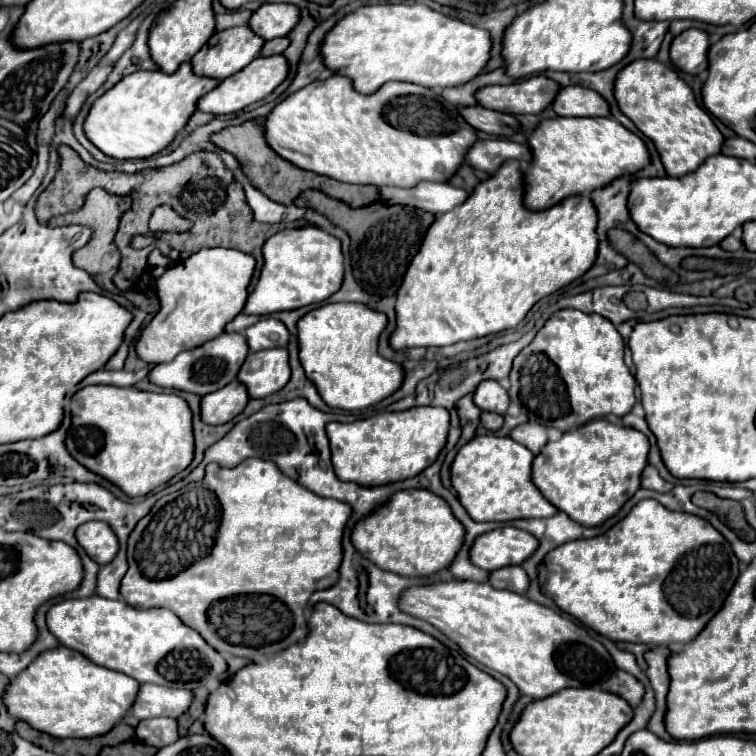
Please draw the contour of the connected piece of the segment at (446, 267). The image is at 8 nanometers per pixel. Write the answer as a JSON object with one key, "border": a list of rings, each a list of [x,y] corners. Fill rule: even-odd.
{"border":[[[511,159],[511,161],[503,163],[501,169],[495,175],[491,175],[487,181],[479,183],[463,205],[459,205],[453,211],[447,211],[447,213],[443,213],[435,219],[435,223],[429,227],[429,231],[427,231],[427,235],[421,243],[419,253],[415,255],[415,259],[411,261],[411,265],[409,265],[405,277],[403,277],[403,287],[399,287],[399,291],[397,291],[397,305],[395,305],[397,329],[391,335],[391,347],[395,351],[411,349],[411,347],[445,347],[445,345],[455,345],[459,341],[471,341],[471,339],[479,339],[479,337],[485,337],[485,335],[491,335],[491,333],[513,329],[525,319],[525,315],[529,313],[529,309],[537,301],[541,301],[543,297],[547,297],[547,295],[555,293],[557,289],[569,285],[571,281],[579,279],[581,275],[585,275],[595,265],[597,249],[599,249],[597,211],[587,193],[585,193],[585,196],[568,197],[549,209],[535,211],[535,213],[523,205],[523,195],[525,195],[525,175],[519,167],[519,161]]]}

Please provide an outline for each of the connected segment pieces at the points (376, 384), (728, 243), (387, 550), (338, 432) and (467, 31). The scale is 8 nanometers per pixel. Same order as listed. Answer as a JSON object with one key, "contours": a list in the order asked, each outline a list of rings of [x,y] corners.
{"contours":[[[[327,303],[299,319],[297,337],[301,365],[329,407],[361,411],[401,389],[405,369],[377,353],[379,337],[385,327],[387,315],[363,303]]],[[[737,229],[737,231],[733,231],[727,239],[723,239],[723,241],[719,243],[719,247],[723,247],[725,251],[739,251],[739,249],[743,249],[741,231],[739,231],[739,229]]],[[[425,489],[395,493],[385,507],[359,521],[351,533],[355,549],[383,571],[403,577],[429,577],[449,569],[463,547],[463,525],[453,515],[447,501]]],[[[415,407],[399,413],[379,413],[355,423],[329,423],[327,435],[331,441],[331,455],[337,477],[359,483],[361,487],[379,487],[383,483],[411,479],[439,457],[449,435],[449,413],[443,407]]],[[[385,3],[385,5],[365,5],[343,17],[325,37],[321,53],[325,65],[339,75],[353,81],[359,93],[375,93],[387,81],[409,81],[423,87],[461,87],[481,75],[489,63],[491,35],[485,29],[467,25],[459,19],[447,17],[429,9],[427,5],[405,5],[405,3]]]]}

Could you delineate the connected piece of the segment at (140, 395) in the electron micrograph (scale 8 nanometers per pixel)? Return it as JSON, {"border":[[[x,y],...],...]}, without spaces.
{"border":[[[91,385],[75,393],[71,403],[73,427],[67,435],[69,453],[93,473],[115,483],[129,497],[143,497],[151,493],[157,485],[165,485],[171,477],[185,471],[195,455],[193,437],[193,413],[187,401],[179,395],[149,393],[135,387],[115,387],[115,385]]]}

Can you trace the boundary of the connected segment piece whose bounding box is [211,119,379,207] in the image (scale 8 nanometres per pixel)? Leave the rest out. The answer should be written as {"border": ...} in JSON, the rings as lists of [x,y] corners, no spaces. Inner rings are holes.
{"border":[[[245,121],[241,125],[235,127],[225,127],[223,131],[211,135],[211,141],[227,151],[231,151],[243,165],[245,173],[251,177],[251,183],[255,183],[255,187],[265,193],[269,199],[275,199],[281,205],[291,205],[295,201],[295,197],[305,191],[305,189],[319,189],[331,197],[343,199],[347,203],[351,203],[353,207],[359,205],[369,205],[373,201],[379,199],[379,189],[377,187],[363,187],[363,185],[347,185],[347,183],[339,183],[333,181],[329,177],[317,175],[313,171],[305,171],[299,167],[293,167],[293,163],[289,163],[287,159],[283,159],[281,155],[277,155],[275,151],[271,151],[271,147],[267,147],[267,139],[265,139],[265,131],[261,121]]]}

